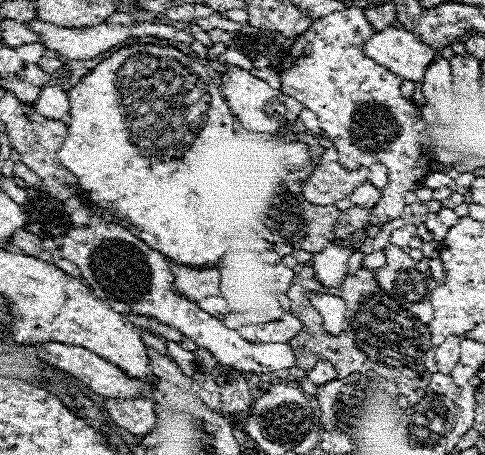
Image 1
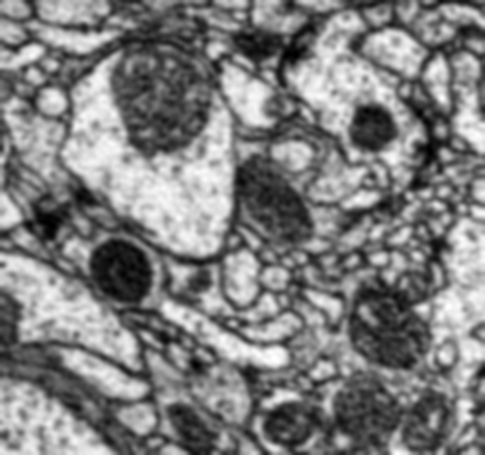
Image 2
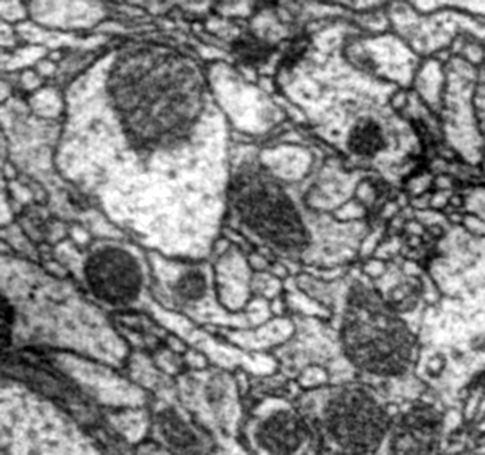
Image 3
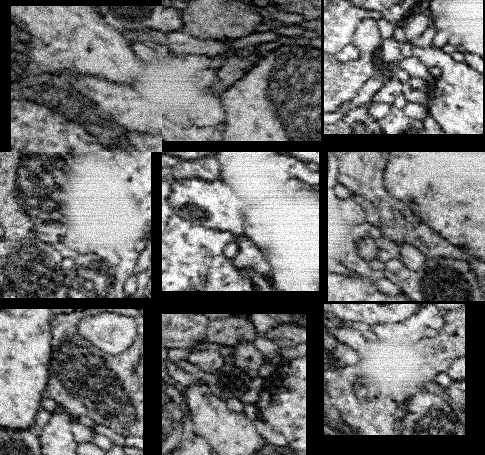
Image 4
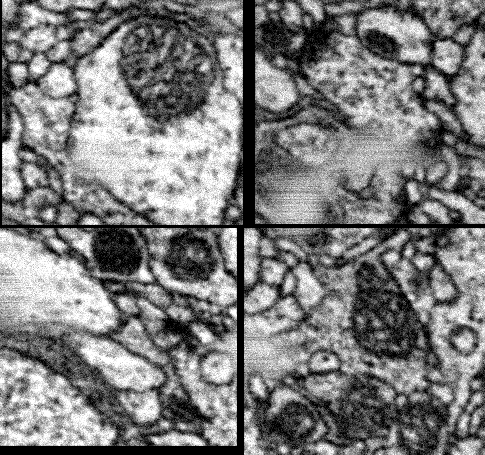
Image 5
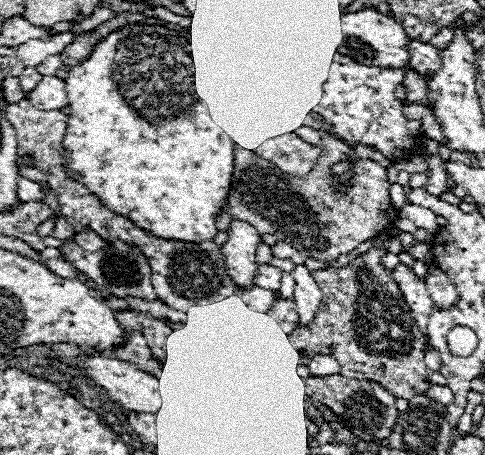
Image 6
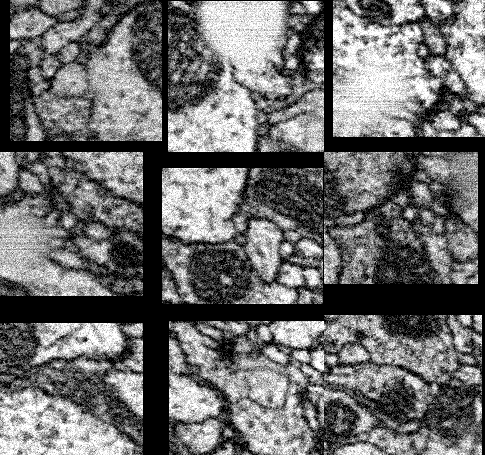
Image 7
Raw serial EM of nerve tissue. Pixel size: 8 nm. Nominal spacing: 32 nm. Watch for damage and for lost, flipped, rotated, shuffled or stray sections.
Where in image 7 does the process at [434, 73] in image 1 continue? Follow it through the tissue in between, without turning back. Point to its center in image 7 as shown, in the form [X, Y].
[438, 10]

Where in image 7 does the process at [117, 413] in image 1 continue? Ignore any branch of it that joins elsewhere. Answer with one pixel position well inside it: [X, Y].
[205, 437]

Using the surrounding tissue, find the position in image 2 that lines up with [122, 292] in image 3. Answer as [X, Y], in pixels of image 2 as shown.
[130, 287]

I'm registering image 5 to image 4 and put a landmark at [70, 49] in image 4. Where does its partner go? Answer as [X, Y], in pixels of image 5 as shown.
[55, 302]

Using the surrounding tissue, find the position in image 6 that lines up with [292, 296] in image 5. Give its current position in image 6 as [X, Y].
[290, 301]

